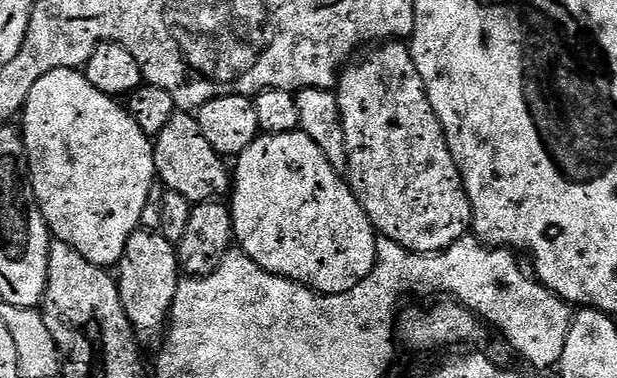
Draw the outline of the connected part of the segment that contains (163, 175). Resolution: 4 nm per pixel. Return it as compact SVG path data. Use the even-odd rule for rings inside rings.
M177 113L158 135L153 143L155 149L155 173L160 184L164 183L167 191L181 193L192 205L210 203L226 196L233 187L233 175L226 167L224 156L219 155L205 141L199 128L198 118L187 113Z

